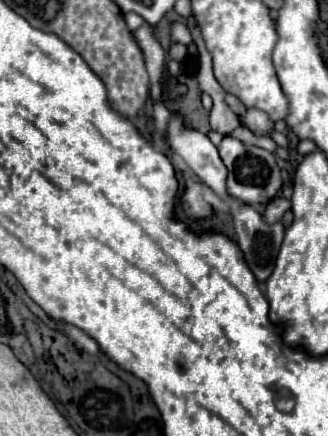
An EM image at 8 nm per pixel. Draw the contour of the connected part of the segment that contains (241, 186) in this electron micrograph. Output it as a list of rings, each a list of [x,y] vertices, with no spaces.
[[[231,136],[223,138],[219,152],[225,166],[229,168],[227,188],[231,196],[237,196],[239,200],[245,200],[247,204],[267,204],[279,192],[283,180],[281,180],[281,172],[275,162],[275,156],[271,152],[257,146],[247,146]]]

